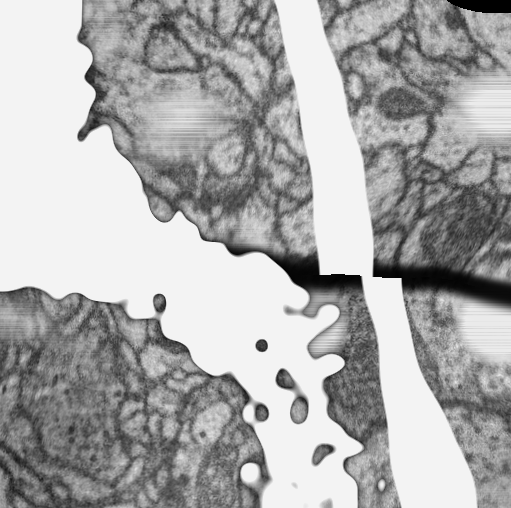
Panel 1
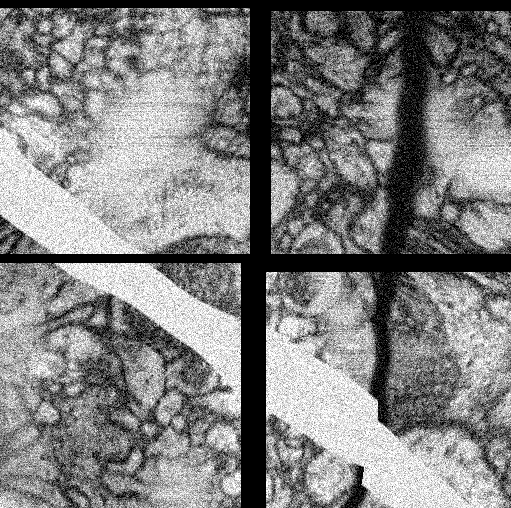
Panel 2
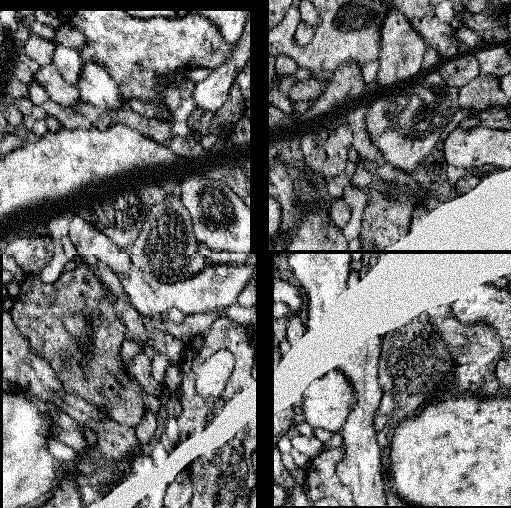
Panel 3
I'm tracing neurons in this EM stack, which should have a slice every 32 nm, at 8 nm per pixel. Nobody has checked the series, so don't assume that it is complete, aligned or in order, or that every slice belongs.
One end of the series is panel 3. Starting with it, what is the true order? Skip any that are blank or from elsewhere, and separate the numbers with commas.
3, 1, 2

